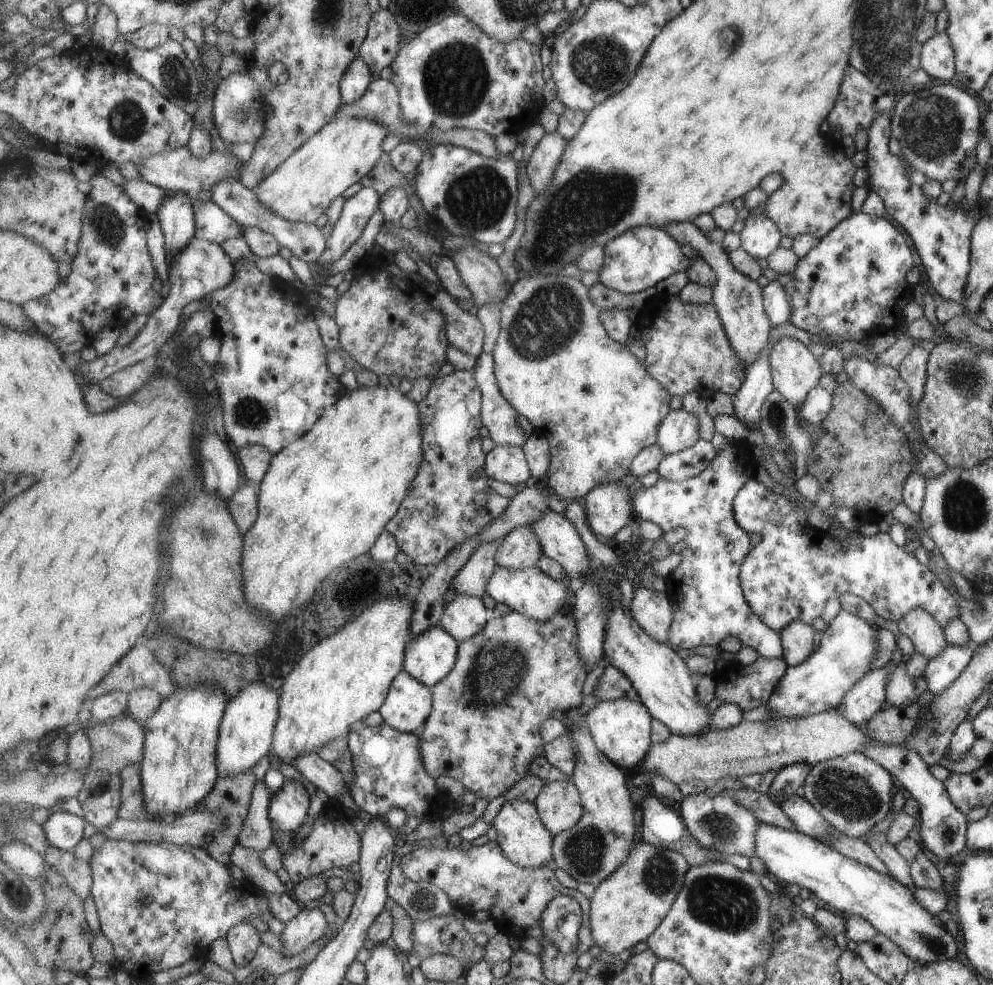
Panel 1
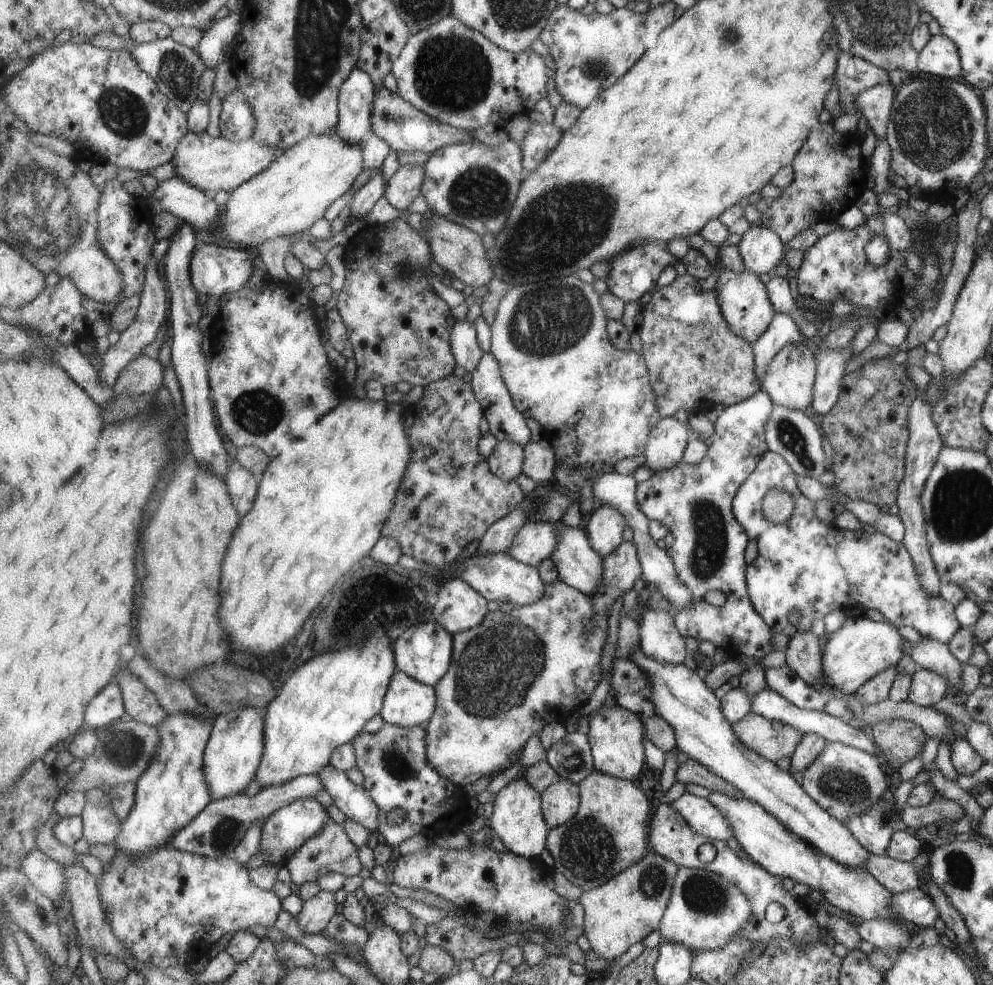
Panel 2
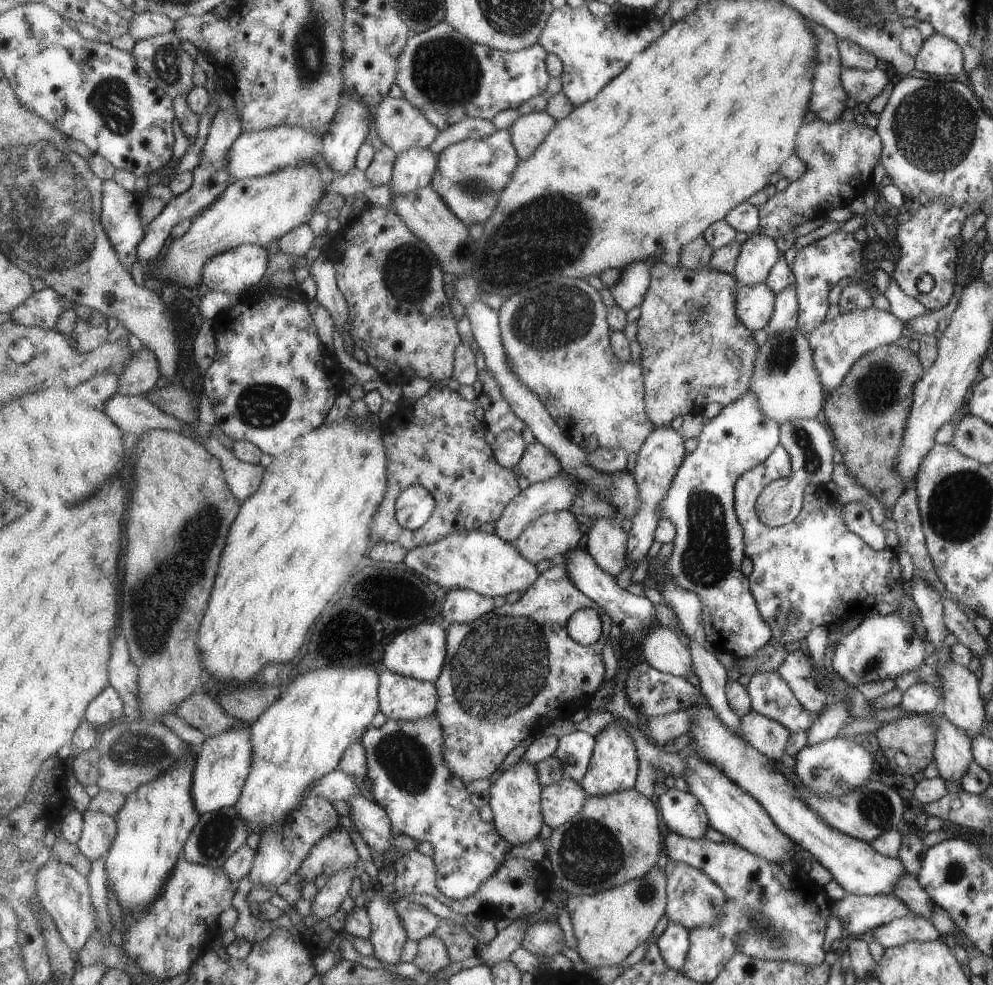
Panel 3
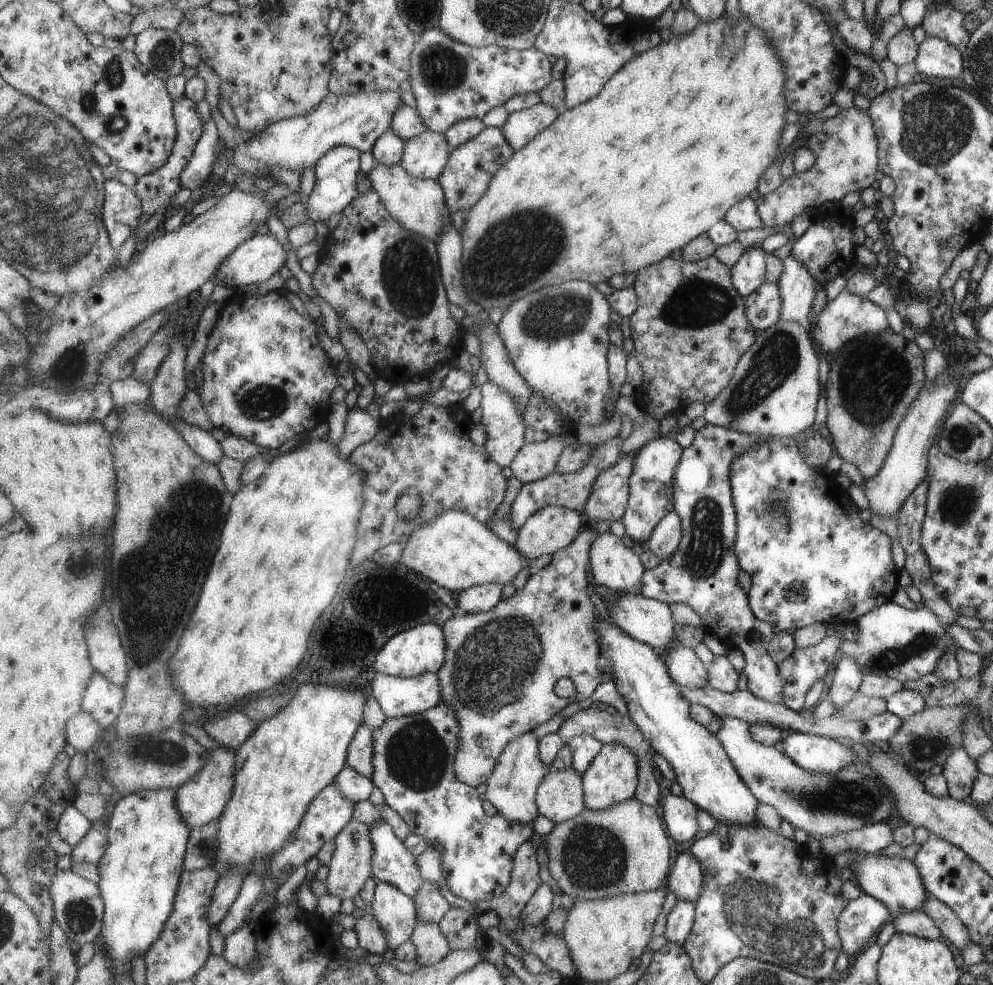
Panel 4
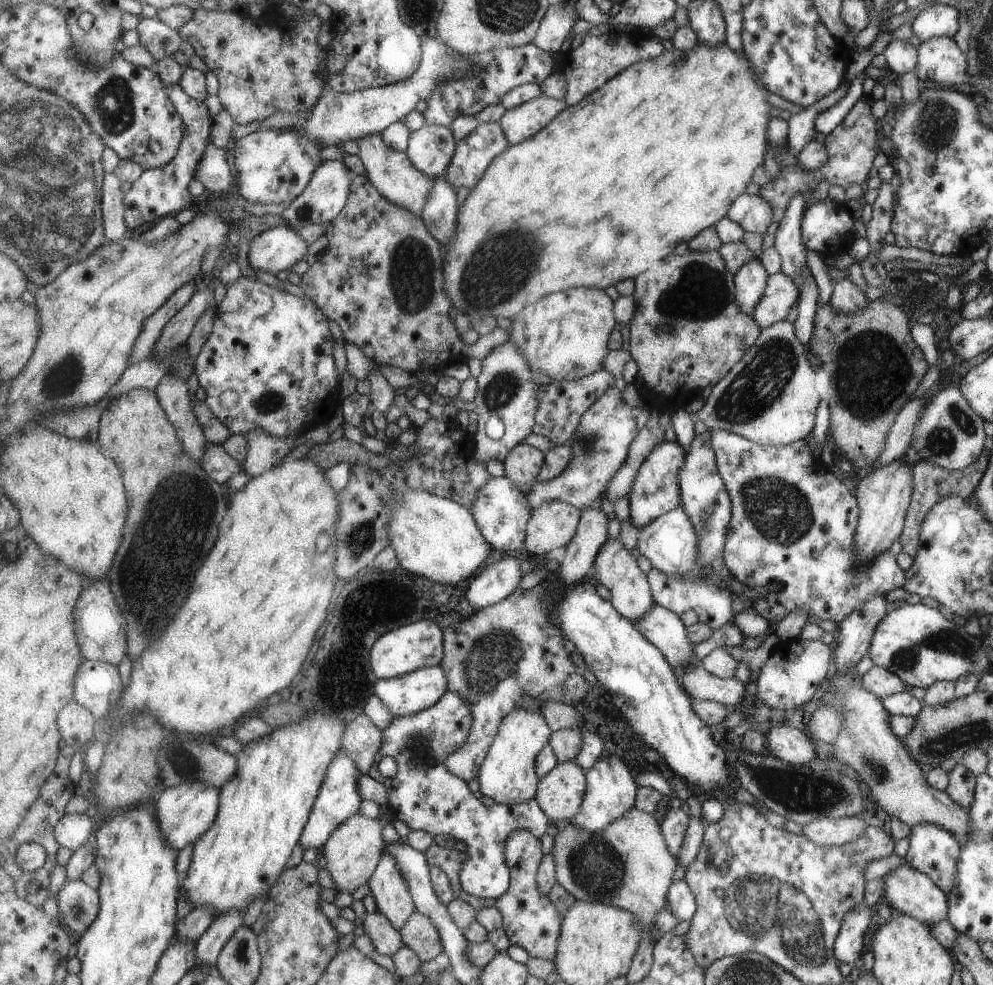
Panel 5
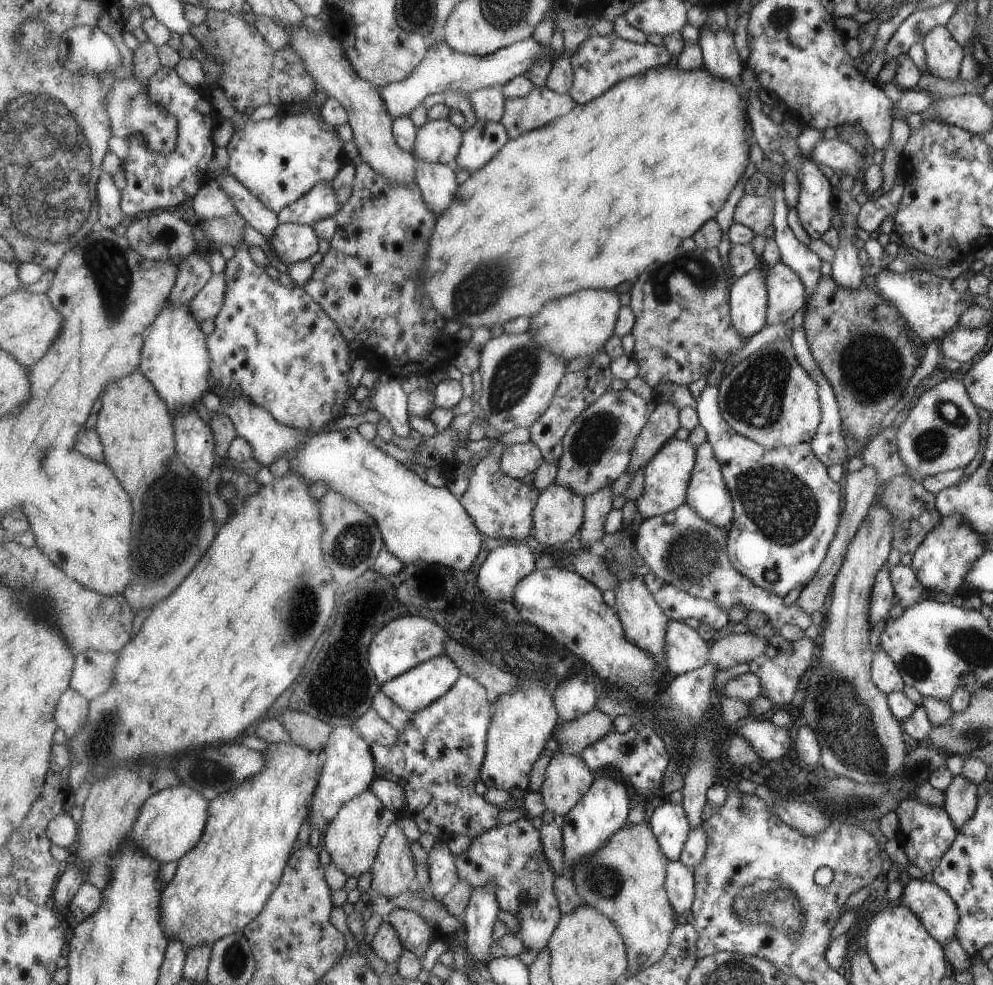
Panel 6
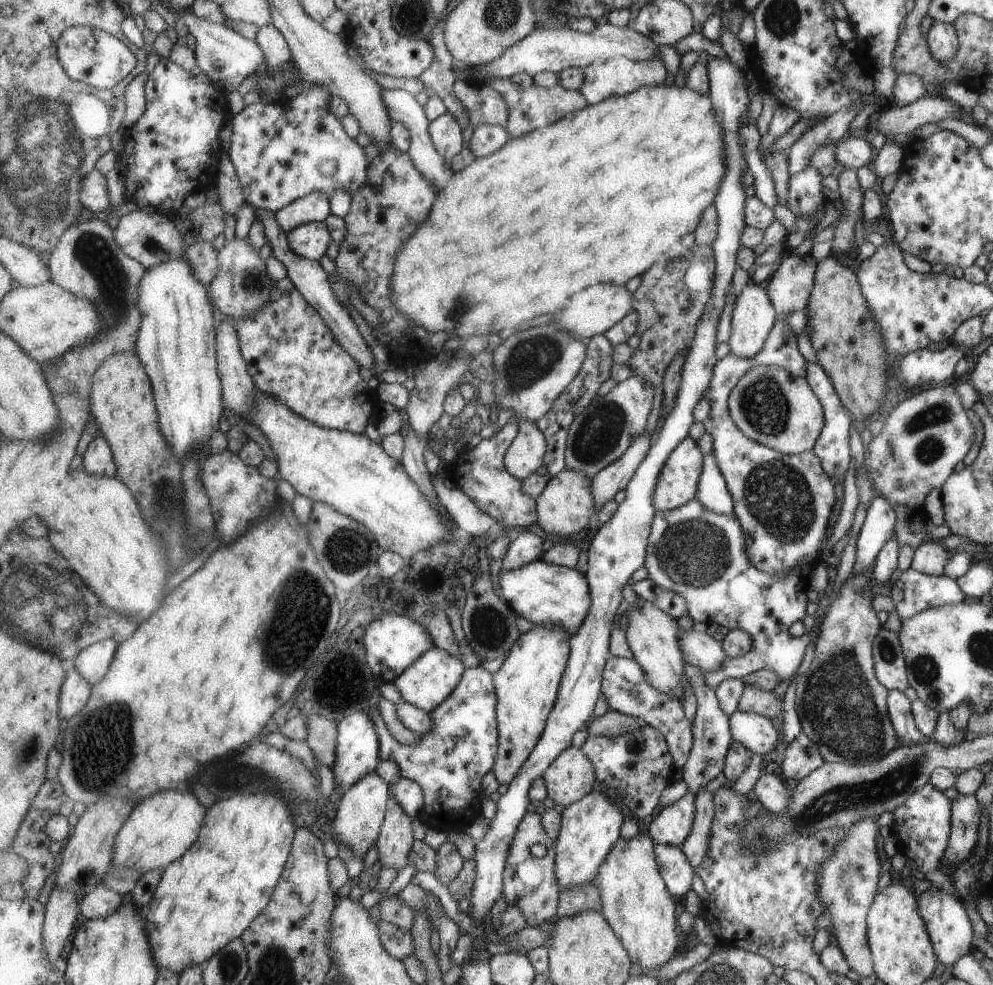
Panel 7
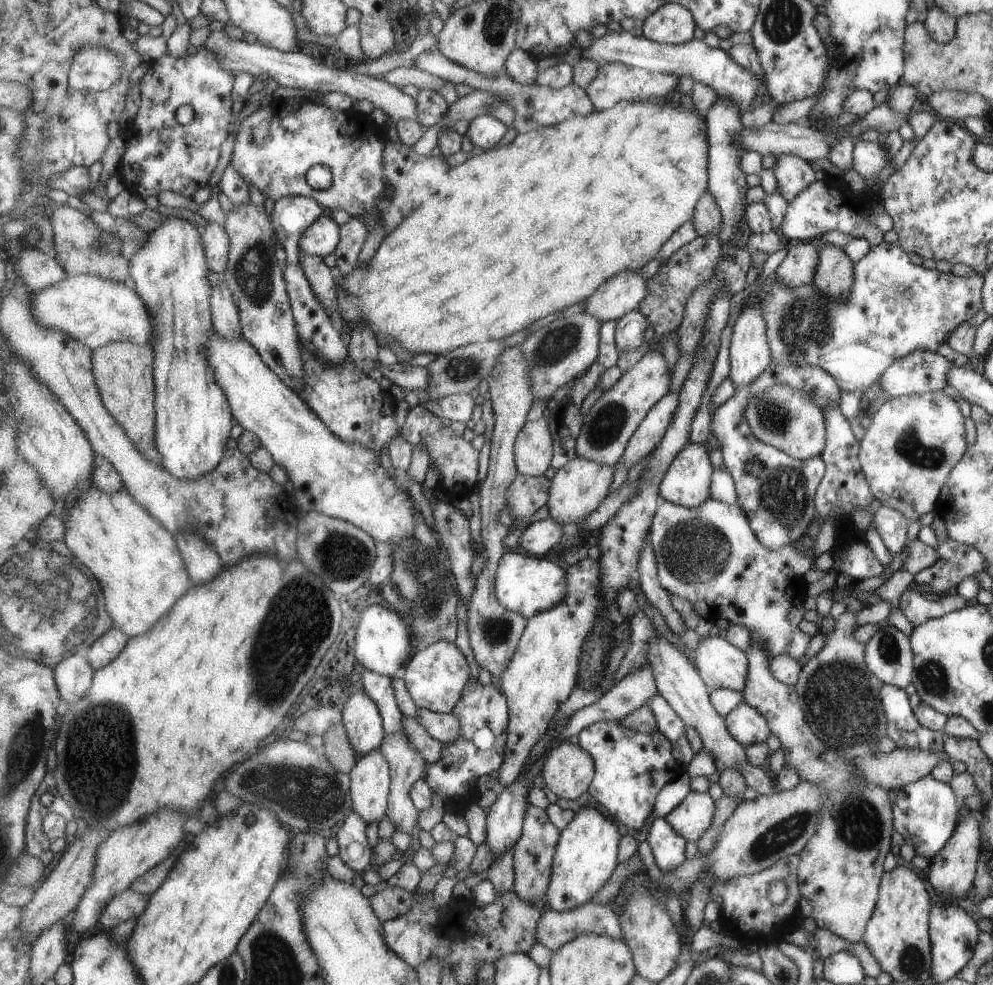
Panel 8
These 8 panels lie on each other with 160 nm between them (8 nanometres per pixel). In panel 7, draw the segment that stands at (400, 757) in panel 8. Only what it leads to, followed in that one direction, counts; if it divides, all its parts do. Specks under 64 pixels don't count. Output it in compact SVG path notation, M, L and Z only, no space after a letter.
M390 797L386 821L377 842L379 862L383 868L395 868L398 872L414 862L411 859L411 848L415 844L413 819L393 797Z

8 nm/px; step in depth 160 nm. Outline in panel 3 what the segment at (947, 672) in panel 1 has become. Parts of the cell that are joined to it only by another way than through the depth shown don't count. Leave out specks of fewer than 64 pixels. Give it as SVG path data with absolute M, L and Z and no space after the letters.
M917 682L902 692L898 705L912 714L931 714L938 710L941 700L939 689L927 682Z

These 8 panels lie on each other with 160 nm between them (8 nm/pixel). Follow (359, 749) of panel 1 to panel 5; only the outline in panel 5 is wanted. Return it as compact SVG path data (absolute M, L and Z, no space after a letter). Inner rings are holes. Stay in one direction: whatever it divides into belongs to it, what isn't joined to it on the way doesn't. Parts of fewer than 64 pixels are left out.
M449 690L432 707L414 715L395 717L393 722L383 731L383 746L377 753L376 764L370 770L370 775L385 785L388 792L389 807L395 818L405 822L413 831L425 831L436 838L440 838L442 834L447 834L456 840L458 846L466 853L466 859L460 872L462 889L465 892L479 898L498 899L511 886L511 869L505 854L506 842L512 833L515 830L527 829L538 837L543 836L547 832L547 826L551 820L536 798L518 805L495 802L492 806L485 806L471 792L469 782L449 770L446 762L453 753L456 753L466 743L473 721L474 716L470 704L460 694ZM387 756L391 756L397 764L397 772L393 778L383 776L377 765Z

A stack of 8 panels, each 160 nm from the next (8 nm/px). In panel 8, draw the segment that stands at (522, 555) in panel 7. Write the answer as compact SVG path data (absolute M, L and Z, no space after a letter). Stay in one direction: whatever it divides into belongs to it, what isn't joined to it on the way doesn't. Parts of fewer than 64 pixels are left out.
M549 516L527 526L521 535L520 546L529 555L543 556L551 548L555 548L561 538L563 525Z

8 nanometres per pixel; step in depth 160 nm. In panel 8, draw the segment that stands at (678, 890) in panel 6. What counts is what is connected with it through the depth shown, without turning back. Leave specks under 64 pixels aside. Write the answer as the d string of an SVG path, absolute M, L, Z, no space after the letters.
M666 817L655 820L648 829L648 844L656 864L663 872L681 866L687 860L687 839L682 837L667 822Z

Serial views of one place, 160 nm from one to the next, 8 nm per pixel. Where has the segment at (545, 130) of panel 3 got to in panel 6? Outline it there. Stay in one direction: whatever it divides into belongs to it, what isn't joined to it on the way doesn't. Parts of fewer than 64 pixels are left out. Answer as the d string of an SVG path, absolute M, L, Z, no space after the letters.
M536 86L526 97L507 97L506 111L500 121L507 127L510 138L516 139L526 132L548 125L555 118L571 112L577 103L569 93L562 95L547 86Z

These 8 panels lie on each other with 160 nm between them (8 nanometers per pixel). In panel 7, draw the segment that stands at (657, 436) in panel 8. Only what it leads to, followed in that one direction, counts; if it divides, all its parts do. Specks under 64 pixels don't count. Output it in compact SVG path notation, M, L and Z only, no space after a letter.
M643 433L619 460L606 466L601 473L592 478L592 493L596 500L597 511L613 500L619 490L625 490L630 484L639 465L648 455L649 446L651 434Z

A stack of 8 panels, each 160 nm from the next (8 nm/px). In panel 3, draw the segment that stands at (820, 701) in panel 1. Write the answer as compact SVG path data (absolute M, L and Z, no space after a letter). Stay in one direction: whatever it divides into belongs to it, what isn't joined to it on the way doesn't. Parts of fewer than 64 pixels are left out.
M897 614L864 616L853 630L836 642L832 670L852 687L885 679L893 681L897 675L914 670L924 662L923 640L917 638L913 627Z

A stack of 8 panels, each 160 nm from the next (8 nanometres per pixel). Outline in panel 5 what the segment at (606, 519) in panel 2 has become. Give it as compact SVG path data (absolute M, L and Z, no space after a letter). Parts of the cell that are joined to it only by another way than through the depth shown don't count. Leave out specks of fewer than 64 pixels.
M618 538L608 539L602 546L602 549L597 553L591 574L597 582L610 590L611 602L615 605L615 608L623 617L631 619L633 622L644 617L649 610L657 606L648 574L639 565L637 558Z

